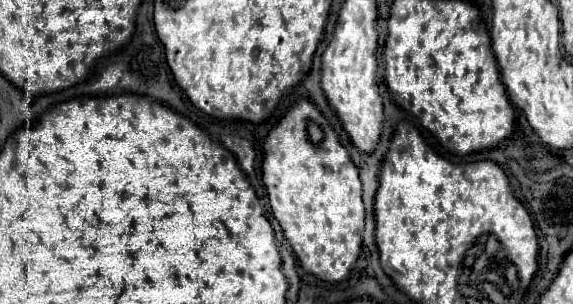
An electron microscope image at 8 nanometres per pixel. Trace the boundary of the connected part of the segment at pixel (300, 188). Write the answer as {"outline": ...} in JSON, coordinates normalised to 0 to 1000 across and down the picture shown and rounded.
{"outline":[[[534,326],[520,332],[485,418],[468,438],[457,569],[468,655],[475,648],[475,701],[513,819],[524,878],[572,931],[604,918],[632,813],[632,609],[607,497],[593,477],[590,444],[548,339]]]}

